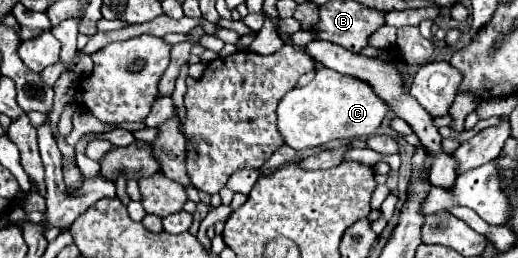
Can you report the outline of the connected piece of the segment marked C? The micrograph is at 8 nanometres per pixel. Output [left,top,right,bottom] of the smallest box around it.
[278,67,388,151]

